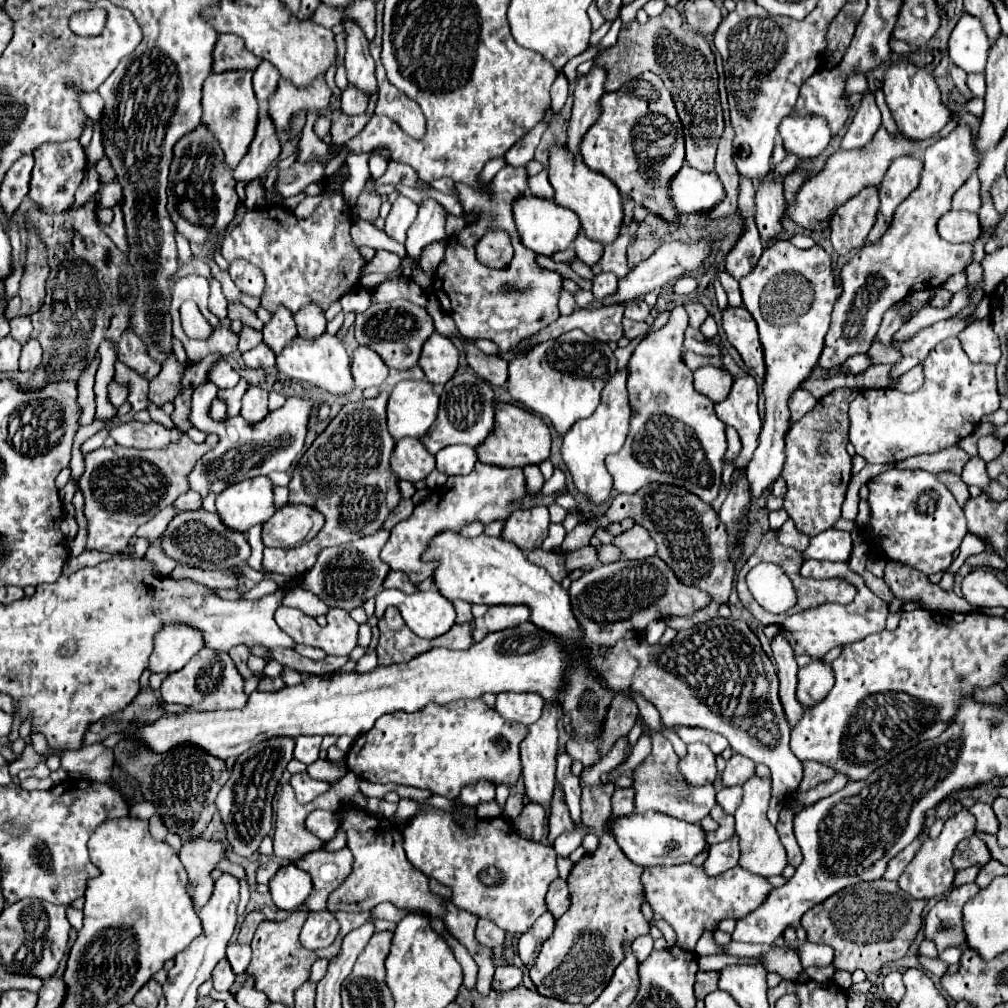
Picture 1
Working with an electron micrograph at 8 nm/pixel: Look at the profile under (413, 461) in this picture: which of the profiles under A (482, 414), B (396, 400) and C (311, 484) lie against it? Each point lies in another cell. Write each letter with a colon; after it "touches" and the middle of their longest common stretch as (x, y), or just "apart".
A: touches (425, 447)
B: touches (407, 436)
C: touches (389, 462)

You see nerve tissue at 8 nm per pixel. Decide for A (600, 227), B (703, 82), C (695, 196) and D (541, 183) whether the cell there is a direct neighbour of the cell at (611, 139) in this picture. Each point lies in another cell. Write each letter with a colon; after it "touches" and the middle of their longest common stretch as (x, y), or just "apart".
A: touches (601, 173)
B: touches (672, 101)
C: touches (668, 192)
D: apart

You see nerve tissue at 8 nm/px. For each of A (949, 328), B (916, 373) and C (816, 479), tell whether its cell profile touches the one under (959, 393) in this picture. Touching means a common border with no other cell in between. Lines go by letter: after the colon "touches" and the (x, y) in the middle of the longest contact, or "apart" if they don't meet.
A: touches (936, 345)
B: touches (899, 390)
C: touches (848, 416)

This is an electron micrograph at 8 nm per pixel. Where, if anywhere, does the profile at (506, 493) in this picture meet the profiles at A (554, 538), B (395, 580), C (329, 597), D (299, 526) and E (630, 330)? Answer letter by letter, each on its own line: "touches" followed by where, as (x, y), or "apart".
A: apart
B: touches (405, 574)
C: touches (380, 552)
D: apart
E: apart

